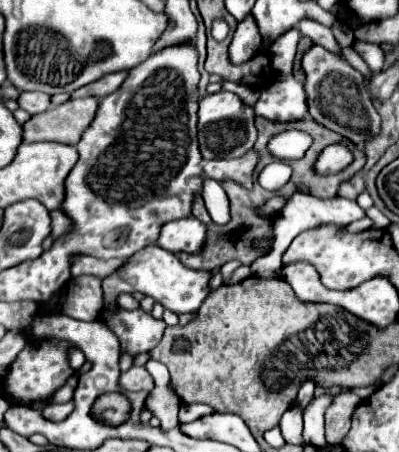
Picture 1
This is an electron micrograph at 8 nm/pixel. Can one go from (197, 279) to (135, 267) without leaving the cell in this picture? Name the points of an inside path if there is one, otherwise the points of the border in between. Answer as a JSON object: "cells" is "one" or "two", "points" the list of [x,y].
{"cells":"one","points":[[158,281]]}

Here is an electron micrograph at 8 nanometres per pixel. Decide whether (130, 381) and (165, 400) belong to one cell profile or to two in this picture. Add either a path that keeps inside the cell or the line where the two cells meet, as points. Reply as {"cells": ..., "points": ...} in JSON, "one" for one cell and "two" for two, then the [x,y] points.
{"cells":"two","points":[[145,366],[146,370],[148,370],[148,372],[150,373],[150,376],[152,376],[152,378],[154,379],[153,390],[149,393]]}

